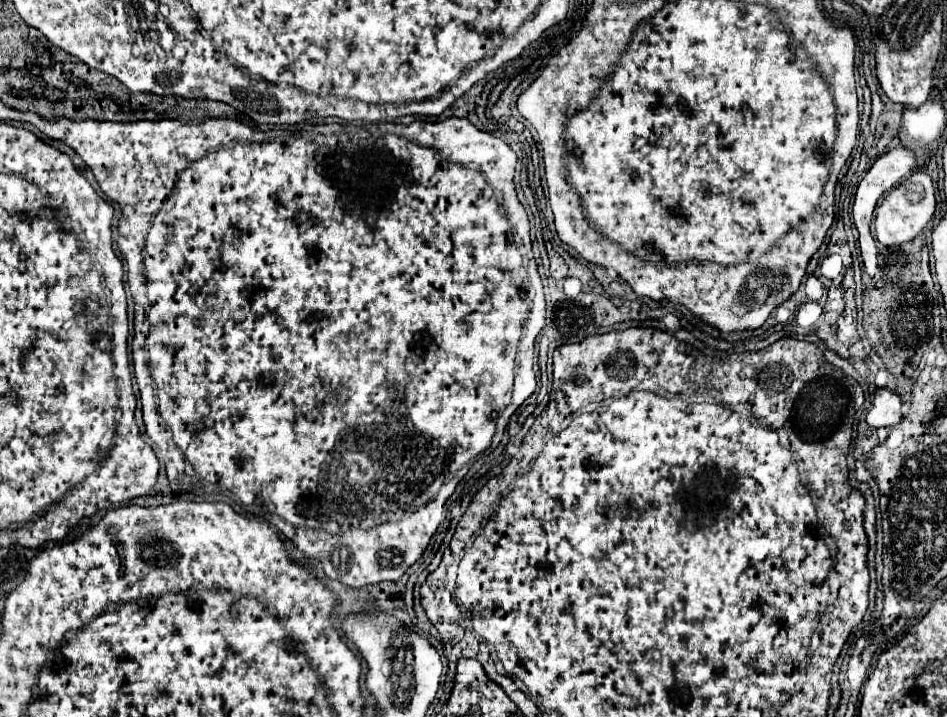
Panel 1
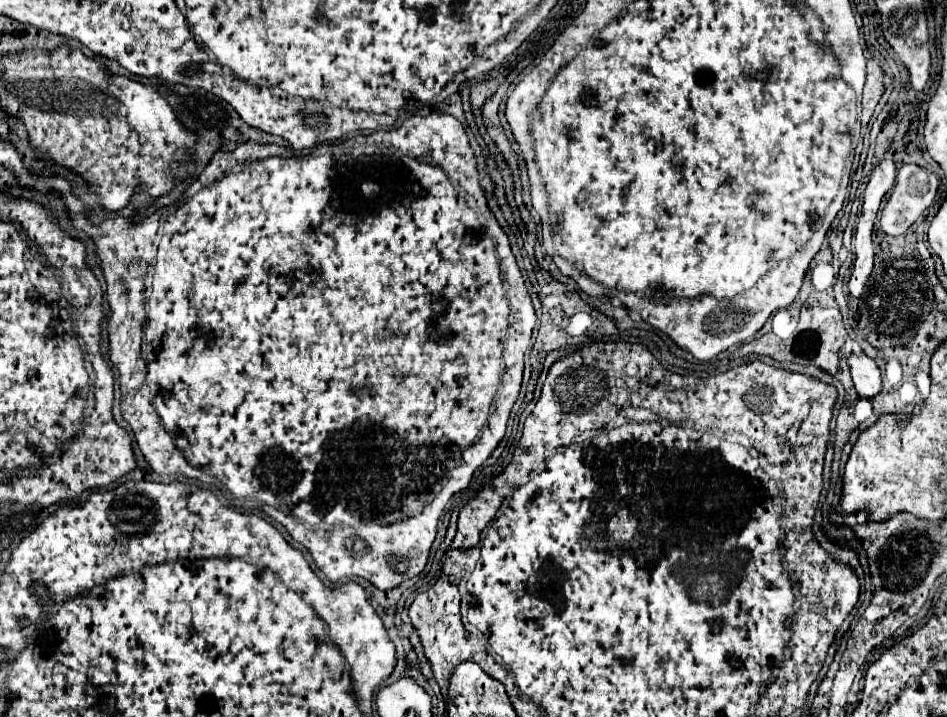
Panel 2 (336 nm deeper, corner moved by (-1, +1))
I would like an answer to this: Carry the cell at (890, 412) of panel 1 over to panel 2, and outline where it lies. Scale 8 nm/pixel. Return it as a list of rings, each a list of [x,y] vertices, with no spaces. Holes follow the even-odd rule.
[[[865,353],[849,355],[847,365],[849,363],[851,363],[849,373],[851,373],[851,379],[853,379],[853,385],[855,385],[857,393],[861,397],[867,397],[867,399],[873,399],[875,395],[879,395],[879,391],[881,391],[881,371],[879,371],[877,363],[871,357],[867,357]]]

